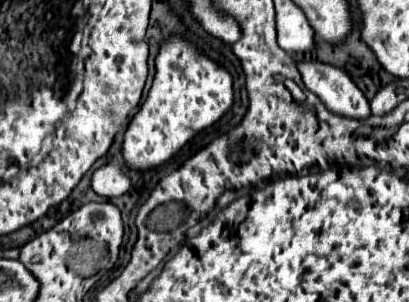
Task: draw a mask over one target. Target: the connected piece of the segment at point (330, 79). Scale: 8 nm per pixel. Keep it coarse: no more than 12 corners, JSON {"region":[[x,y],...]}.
{"region":[[298,63],[306,89],[328,111],[358,121],[372,115],[368,99],[344,69]]}

